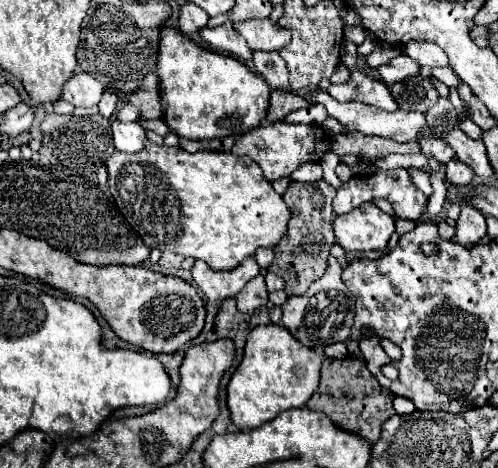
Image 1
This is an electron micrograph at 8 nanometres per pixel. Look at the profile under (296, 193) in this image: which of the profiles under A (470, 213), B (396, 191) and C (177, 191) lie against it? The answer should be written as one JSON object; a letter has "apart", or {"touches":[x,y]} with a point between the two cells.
{"A":"apart","B":{"touches":[332,202]},"C":{"touches":[287,222]}}

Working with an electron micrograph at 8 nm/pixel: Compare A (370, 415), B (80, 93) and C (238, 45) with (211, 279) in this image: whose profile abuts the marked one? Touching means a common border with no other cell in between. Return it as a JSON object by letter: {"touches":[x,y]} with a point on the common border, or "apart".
{"A":"apart","B":"apart","C":"apart"}

